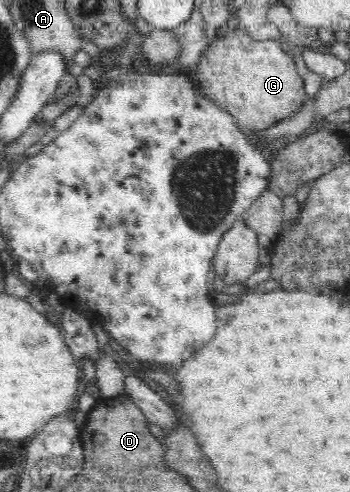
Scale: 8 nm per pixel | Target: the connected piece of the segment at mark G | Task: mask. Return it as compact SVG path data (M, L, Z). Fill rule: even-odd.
M239 26L233 30L225 30L223 37L211 41L203 53L197 65L197 73L193 77L194 83L205 97L229 111L244 131L268 129L297 113L309 99L303 79L297 73L295 61L285 53L285 46L280 38L255 40Z

